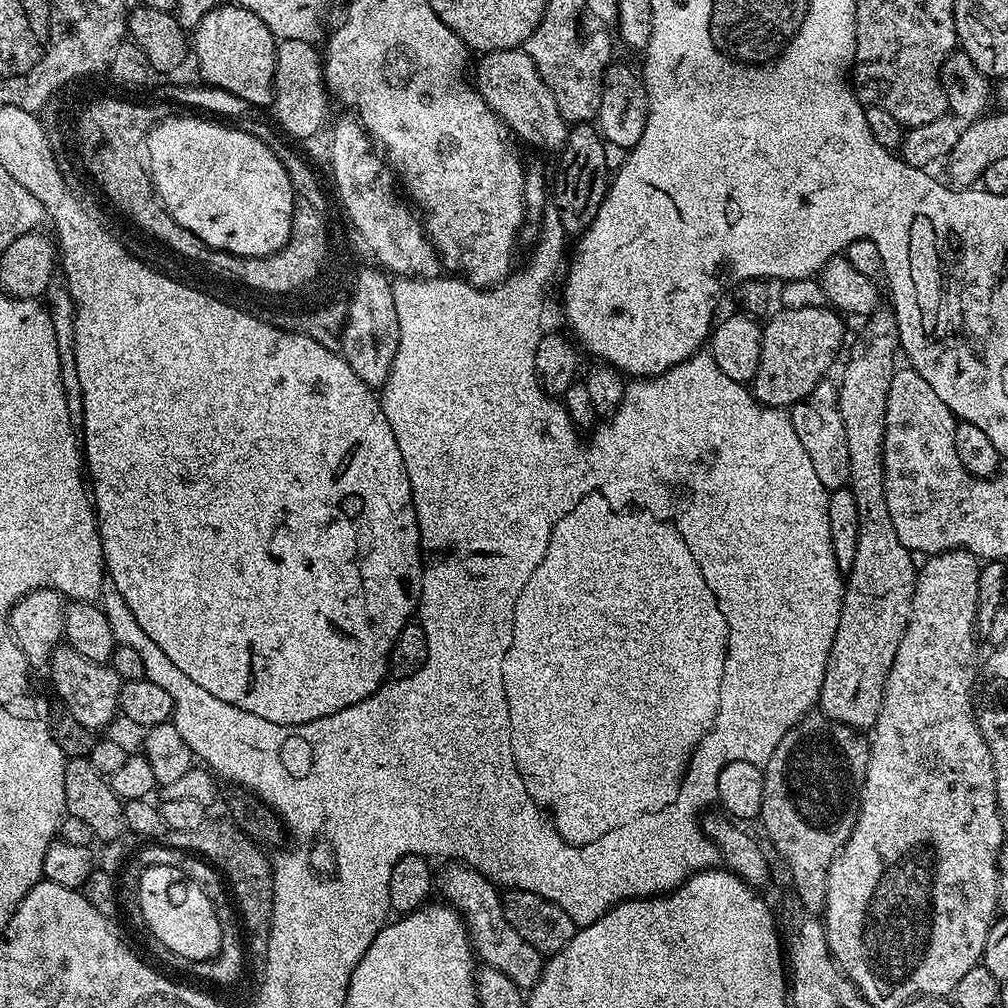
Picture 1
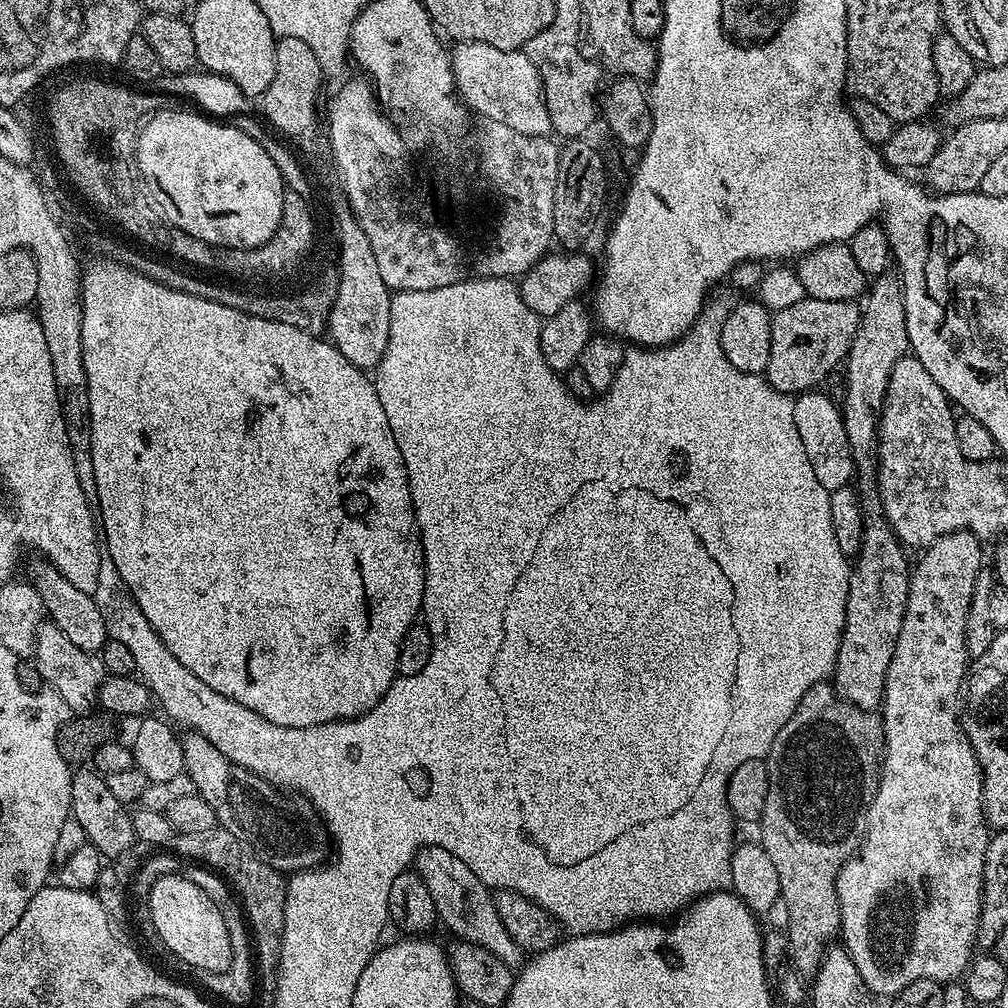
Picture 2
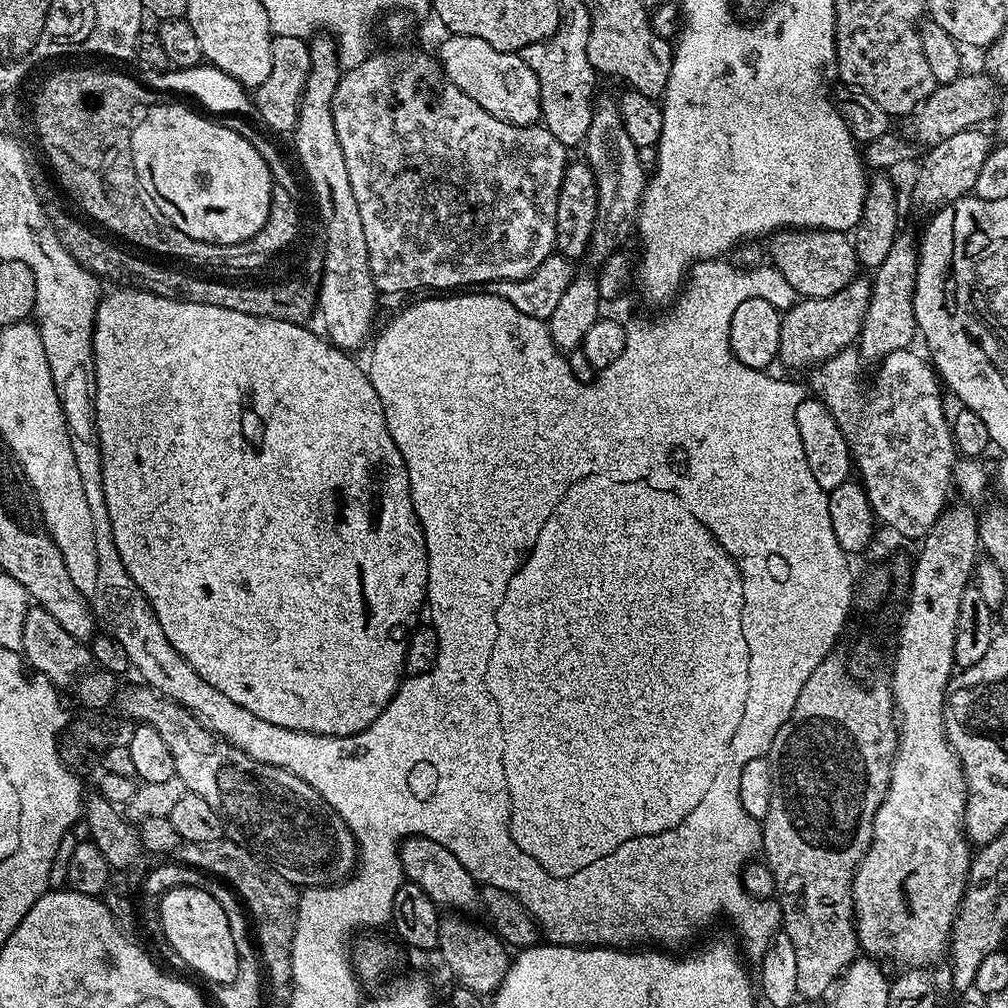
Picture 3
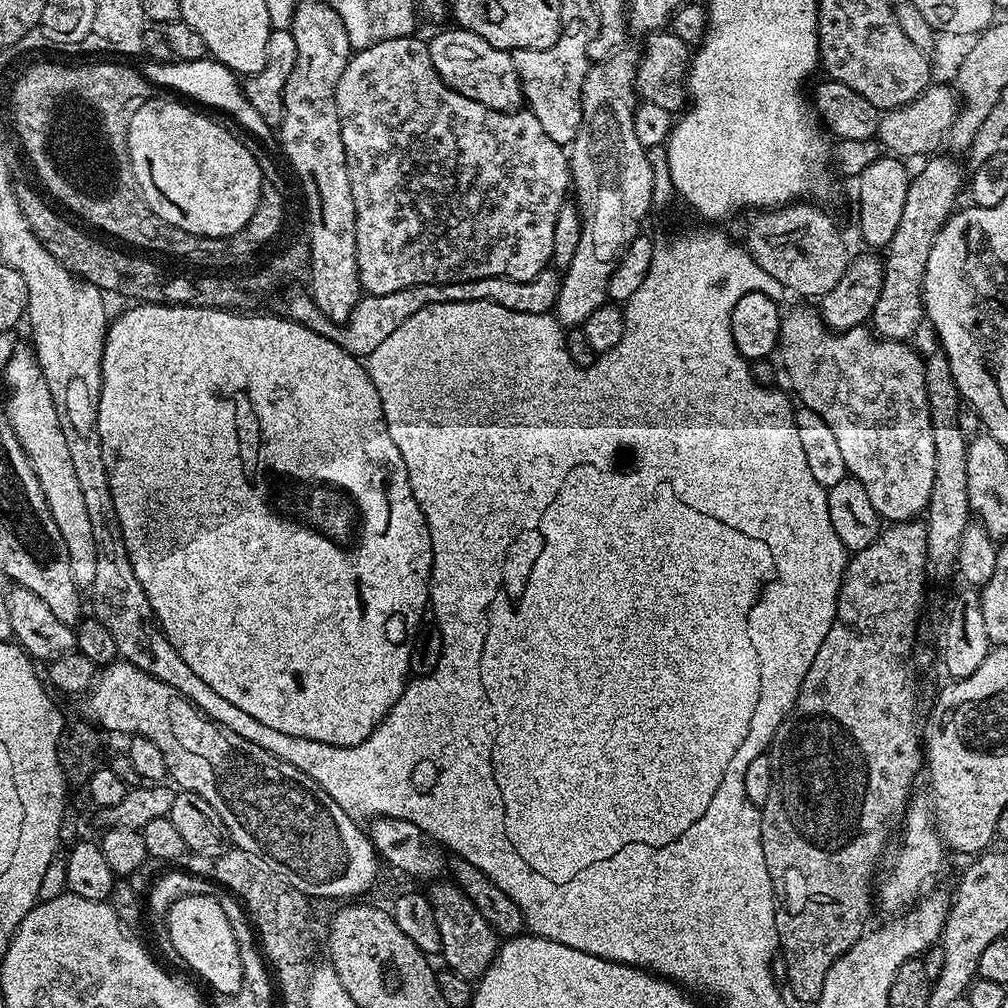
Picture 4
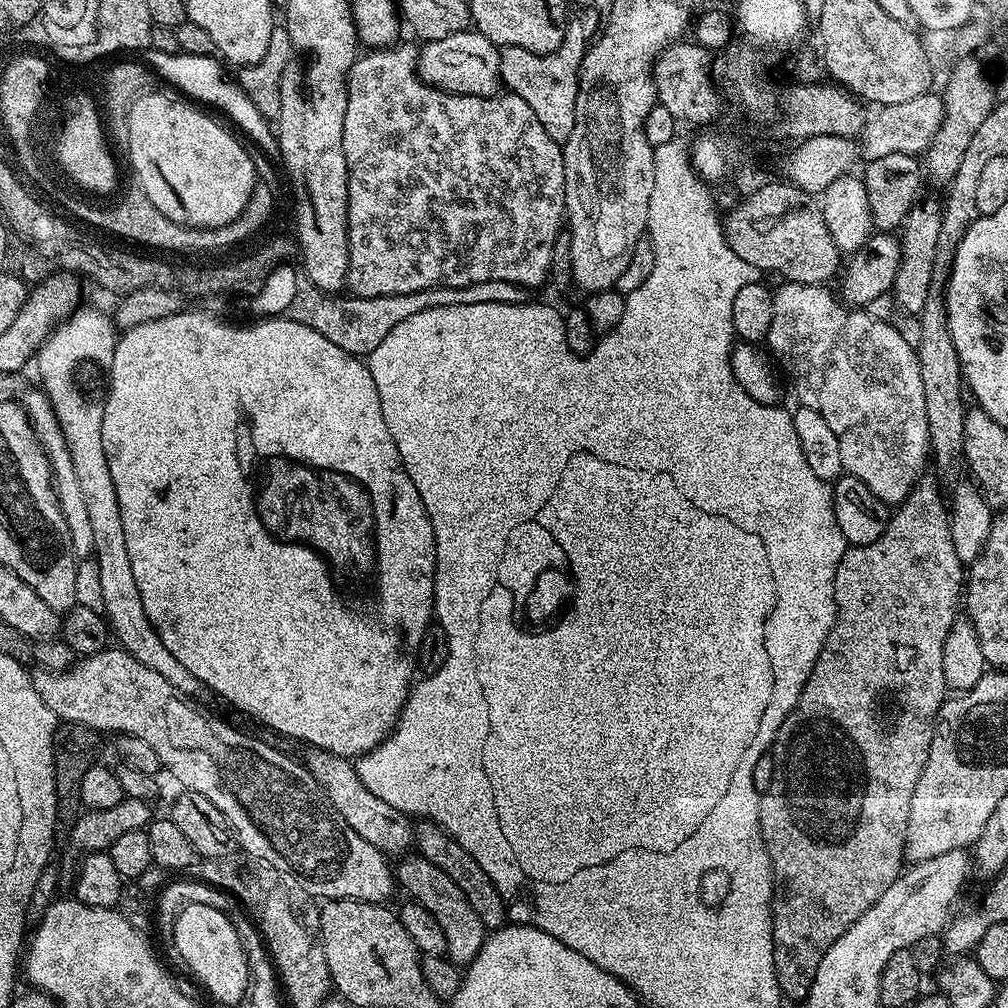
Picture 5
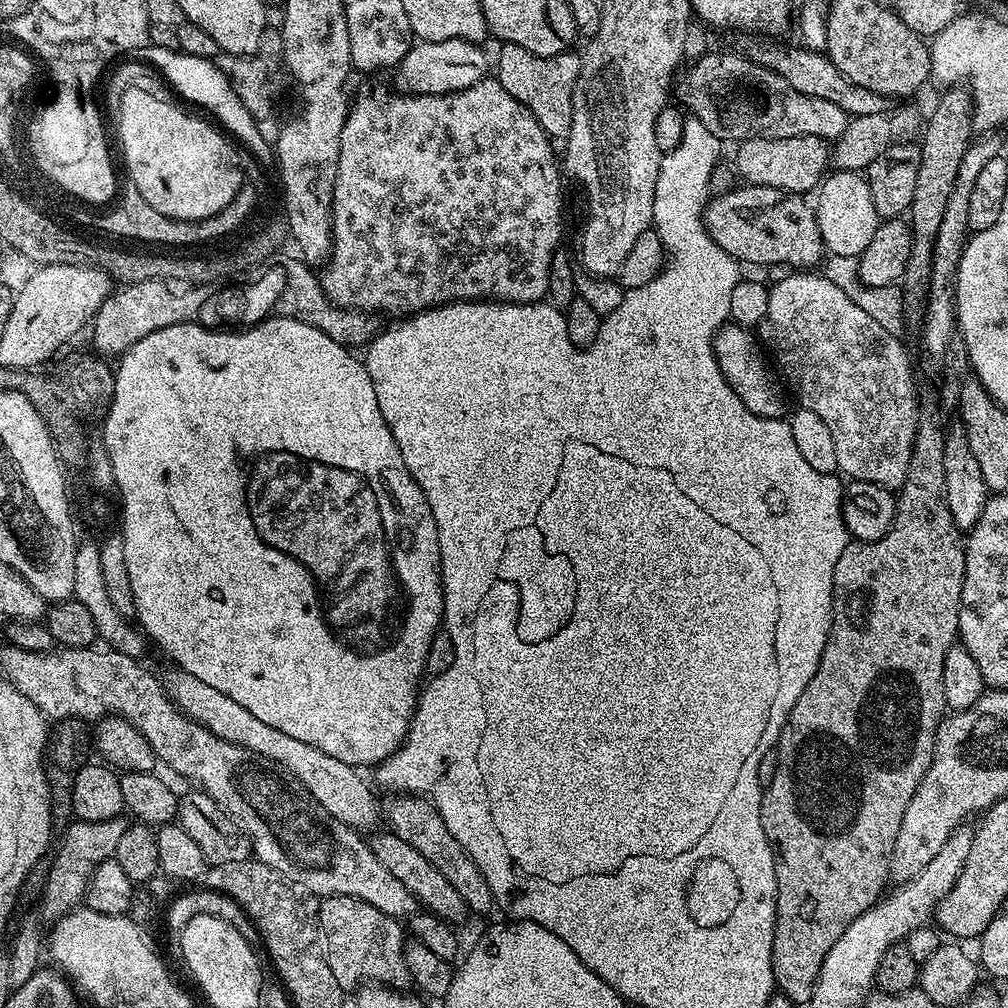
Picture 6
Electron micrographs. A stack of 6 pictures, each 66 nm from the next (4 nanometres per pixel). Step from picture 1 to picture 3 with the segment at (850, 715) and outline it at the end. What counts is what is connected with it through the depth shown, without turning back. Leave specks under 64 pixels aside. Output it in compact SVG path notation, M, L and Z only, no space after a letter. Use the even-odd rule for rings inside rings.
M905 234L897 235L894 246L890 246L890 254L886 254L886 262L874 270L876 277L871 277L872 293L870 294L870 310L860 327L858 351L861 361L879 362L894 350L913 347L912 339L917 339L918 329L914 318L914 286L916 285L916 258L918 244Z

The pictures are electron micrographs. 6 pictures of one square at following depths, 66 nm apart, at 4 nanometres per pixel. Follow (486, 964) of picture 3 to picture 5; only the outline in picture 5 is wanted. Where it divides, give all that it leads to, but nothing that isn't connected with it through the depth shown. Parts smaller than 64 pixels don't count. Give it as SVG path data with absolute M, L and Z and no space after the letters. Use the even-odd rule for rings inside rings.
M404 854L399 857L394 868L394 880L409 892L411 899L417 904L426 906L430 914L442 926L442 934L446 934L447 959L457 966L467 966L472 963L473 958L479 954L484 945L486 929L482 918L478 918L474 906L470 906L470 898L462 894L458 882L450 878L450 874L444 873L434 862L419 854ZM413 855L413 856L412 856Z

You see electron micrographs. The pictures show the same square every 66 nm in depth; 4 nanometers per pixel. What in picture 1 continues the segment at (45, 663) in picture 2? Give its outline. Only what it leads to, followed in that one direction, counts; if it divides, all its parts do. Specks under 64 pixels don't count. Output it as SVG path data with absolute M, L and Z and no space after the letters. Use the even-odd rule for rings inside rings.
M57 646L52 651L52 659L46 665L46 672L52 675L52 688L64 703L63 711L78 722L82 722L82 726L99 730L118 716L122 681L111 663L90 662L90 658L82 658L78 650Z

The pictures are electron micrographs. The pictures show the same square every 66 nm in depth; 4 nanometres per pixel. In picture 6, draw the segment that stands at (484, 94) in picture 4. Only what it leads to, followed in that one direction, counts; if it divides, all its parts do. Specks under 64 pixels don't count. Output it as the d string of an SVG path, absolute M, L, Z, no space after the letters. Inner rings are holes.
M422 40L413 43L395 69L396 84L400 87L397 89L414 96L445 96L466 90L489 75L490 60L484 57L482 49L480 44L471 44L465 40Z

